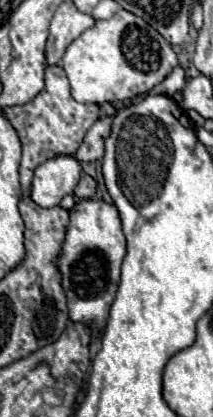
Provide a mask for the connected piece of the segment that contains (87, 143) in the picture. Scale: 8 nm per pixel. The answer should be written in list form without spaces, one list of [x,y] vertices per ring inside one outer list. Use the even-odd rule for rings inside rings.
[[[105,116],[105,118],[99,118],[91,130],[85,134],[85,140],[83,144],[79,146],[75,158],[79,162],[85,162],[85,160],[101,160],[103,154],[105,154],[105,140],[109,138],[111,134],[111,124],[113,124],[113,116]]]

